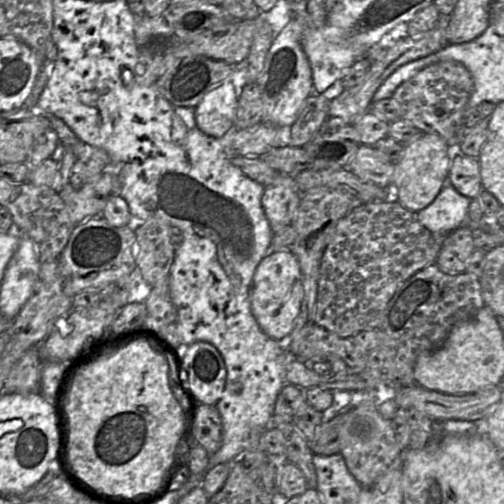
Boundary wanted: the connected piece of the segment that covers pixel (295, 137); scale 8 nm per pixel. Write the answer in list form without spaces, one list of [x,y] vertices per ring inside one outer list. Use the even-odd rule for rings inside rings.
[[[321,93],[308,96],[296,119],[290,126],[290,146],[303,147],[322,128],[328,119],[330,101]]]

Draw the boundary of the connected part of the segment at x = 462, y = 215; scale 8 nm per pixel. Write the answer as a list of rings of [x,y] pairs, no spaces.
[[[447,183],[434,201],[417,212],[420,223],[434,234],[447,235],[468,221],[471,199]]]

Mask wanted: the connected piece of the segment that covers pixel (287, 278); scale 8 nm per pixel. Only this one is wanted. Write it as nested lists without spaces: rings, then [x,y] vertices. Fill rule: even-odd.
[[[289,250],[269,251],[256,268],[250,289],[252,314],[270,338],[284,340],[294,328],[304,295],[299,262]]]

